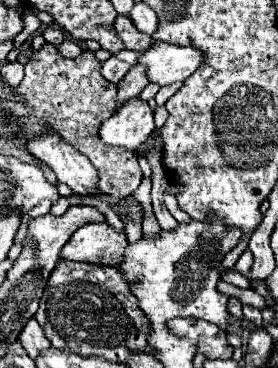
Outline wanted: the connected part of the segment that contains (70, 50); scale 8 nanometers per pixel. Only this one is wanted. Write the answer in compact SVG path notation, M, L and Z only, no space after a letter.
M66 39L60 47L58 47L58 51L64 55L64 57L78 57L80 53L84 53L84 49L82 47L78 47L74 41L70 41L70 39Z

